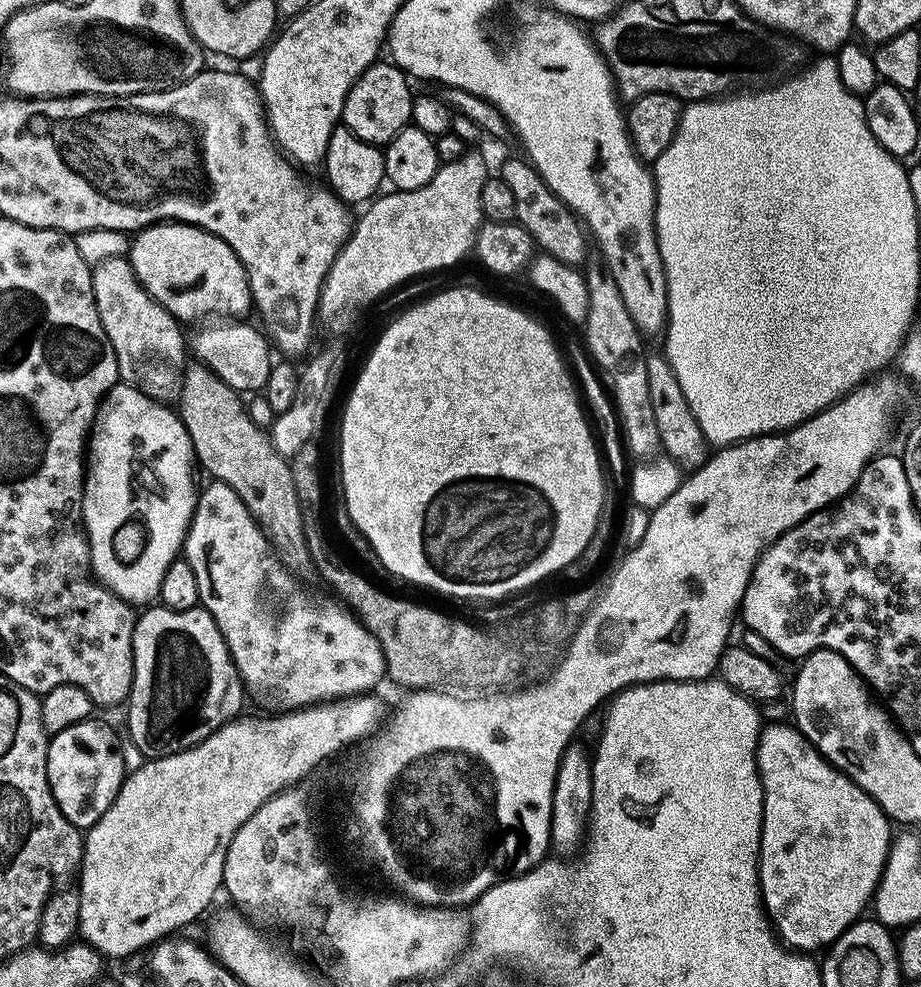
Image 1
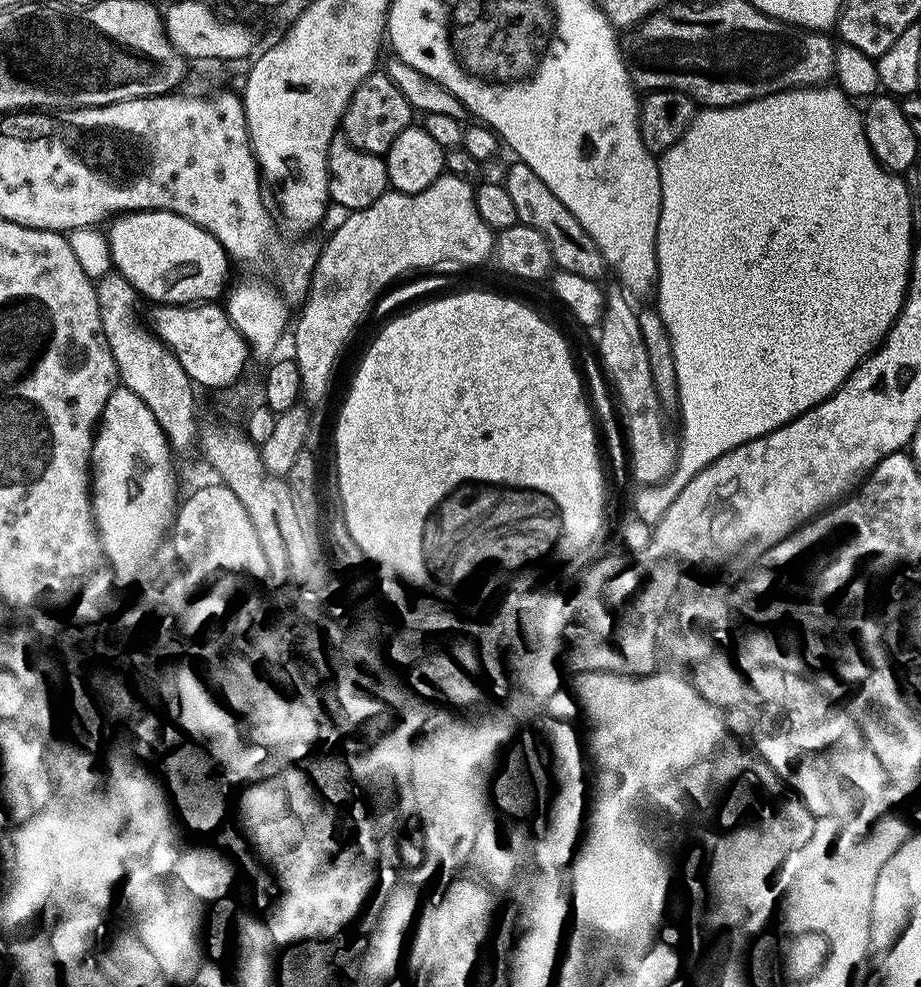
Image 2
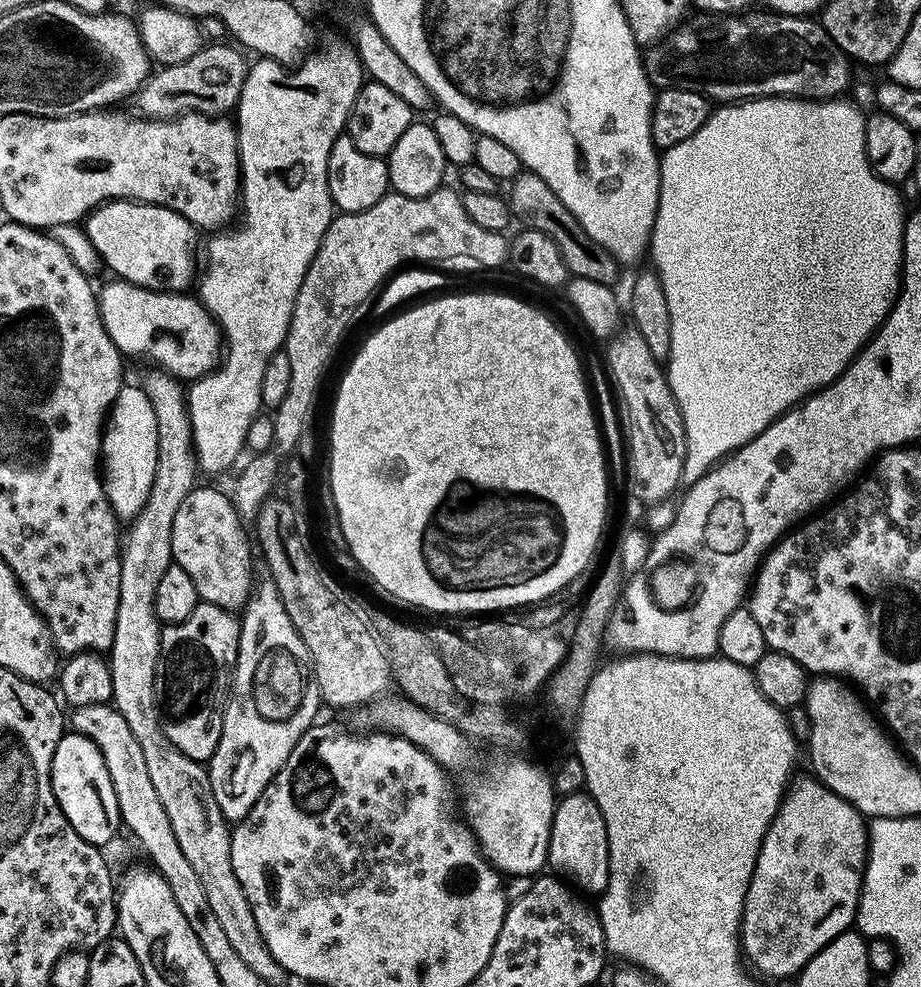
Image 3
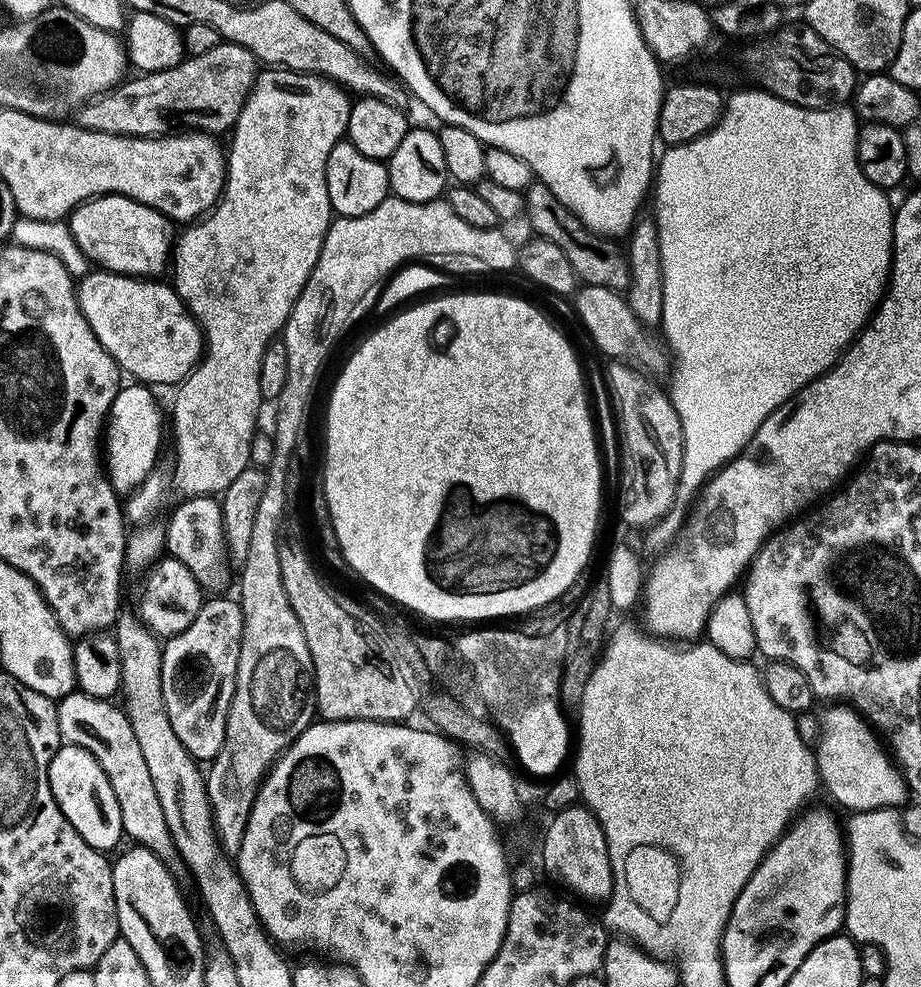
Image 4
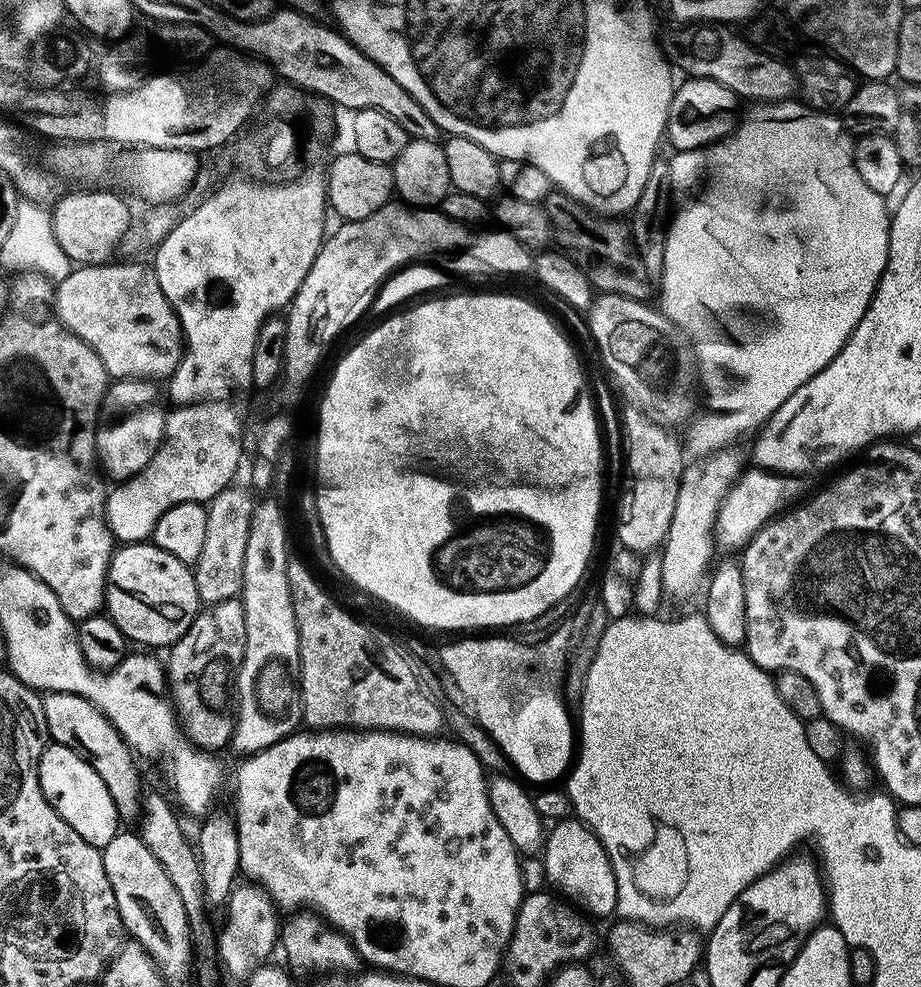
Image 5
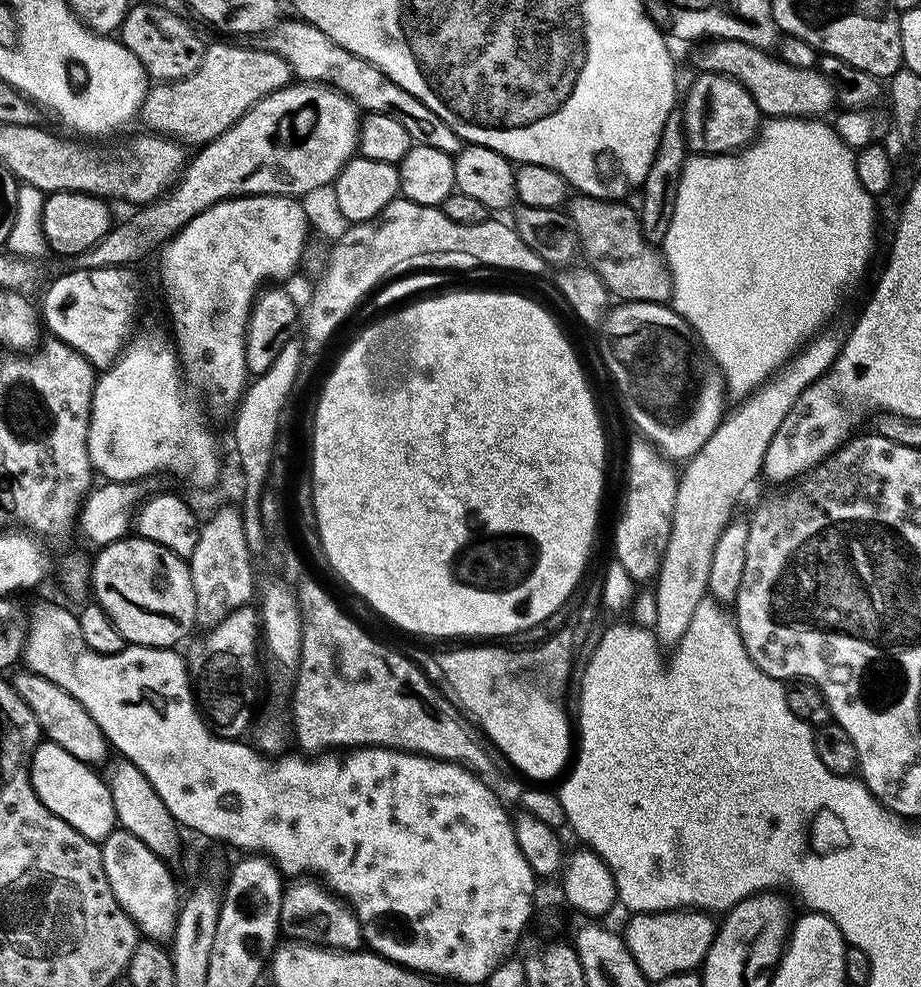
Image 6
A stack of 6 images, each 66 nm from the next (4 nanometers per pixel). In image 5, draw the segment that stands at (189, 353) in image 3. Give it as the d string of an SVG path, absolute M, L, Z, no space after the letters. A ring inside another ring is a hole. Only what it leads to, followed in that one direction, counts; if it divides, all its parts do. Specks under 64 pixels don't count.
M136 262L116 263L73 267L69 276L55 285L55 314L75 336L82 338L82 342L86 342L96 351L98 358L102 358L109 377L163 381L171 377L180 364L180 359L184 357L184 331L178 322L178 314L158 286L155 267L132 264Z

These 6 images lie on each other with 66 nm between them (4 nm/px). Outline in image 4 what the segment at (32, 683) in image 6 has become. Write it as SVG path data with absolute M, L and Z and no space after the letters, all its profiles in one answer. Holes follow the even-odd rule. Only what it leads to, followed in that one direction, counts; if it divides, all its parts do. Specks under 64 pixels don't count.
M79 690L62 697L56 705L61 741L89 751L100 764L120 806L123 833L128 838L130 836L133 843L150 849L161 860L171 861L174 856L172 839L158 794L154 793L142 746L138 746L138 738L134 738L134 726L128 721L127 711L114 705L112 700L99 700Z

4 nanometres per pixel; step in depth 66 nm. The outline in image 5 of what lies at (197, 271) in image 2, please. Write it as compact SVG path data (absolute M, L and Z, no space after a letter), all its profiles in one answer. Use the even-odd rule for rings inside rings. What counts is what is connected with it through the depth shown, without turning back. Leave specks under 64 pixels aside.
M68 192L58 200L50 208L54 238L58 238L58 246L66 250L73 265L109 263L133 220L133 209L128 209L127 202L112 192Z

